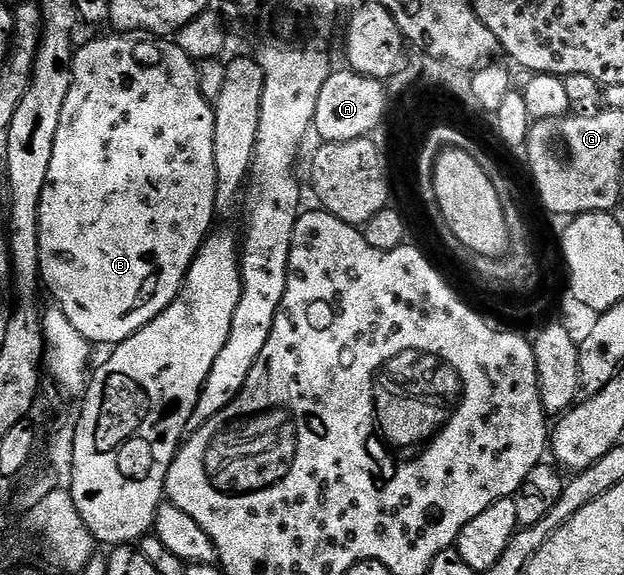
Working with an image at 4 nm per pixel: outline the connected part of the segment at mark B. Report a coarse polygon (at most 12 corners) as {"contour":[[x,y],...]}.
{"contour":[[165,37],[73,52],[44,290],[93,345],[181,292],[215,107]]}

